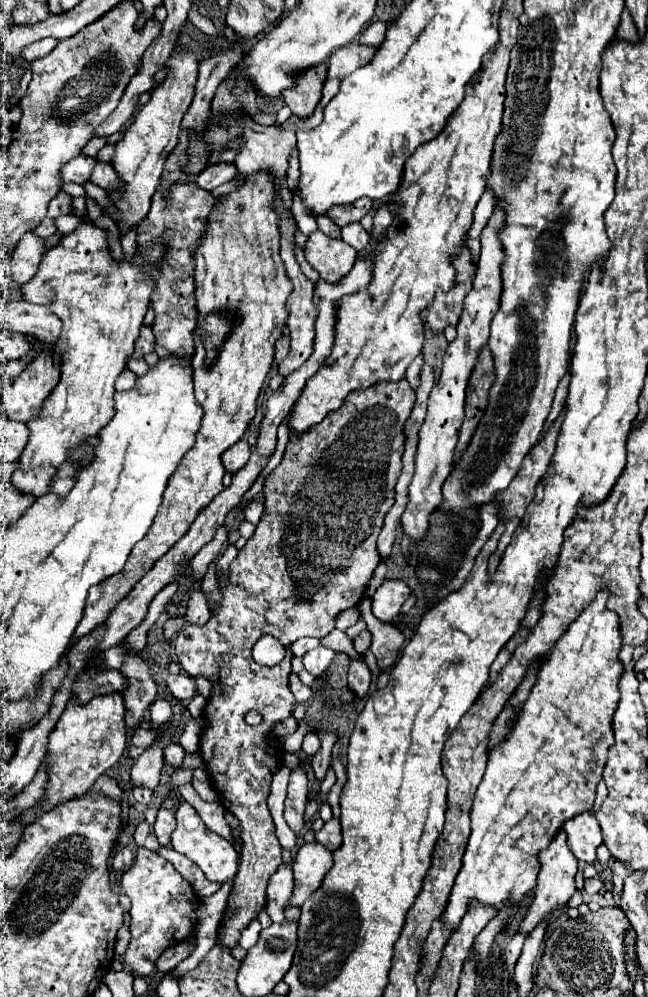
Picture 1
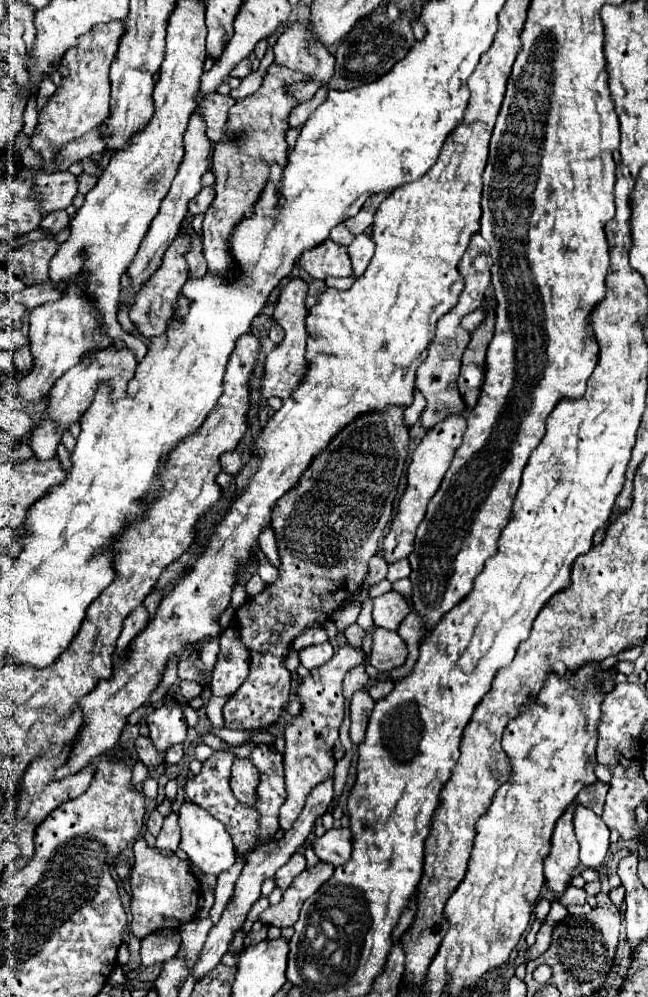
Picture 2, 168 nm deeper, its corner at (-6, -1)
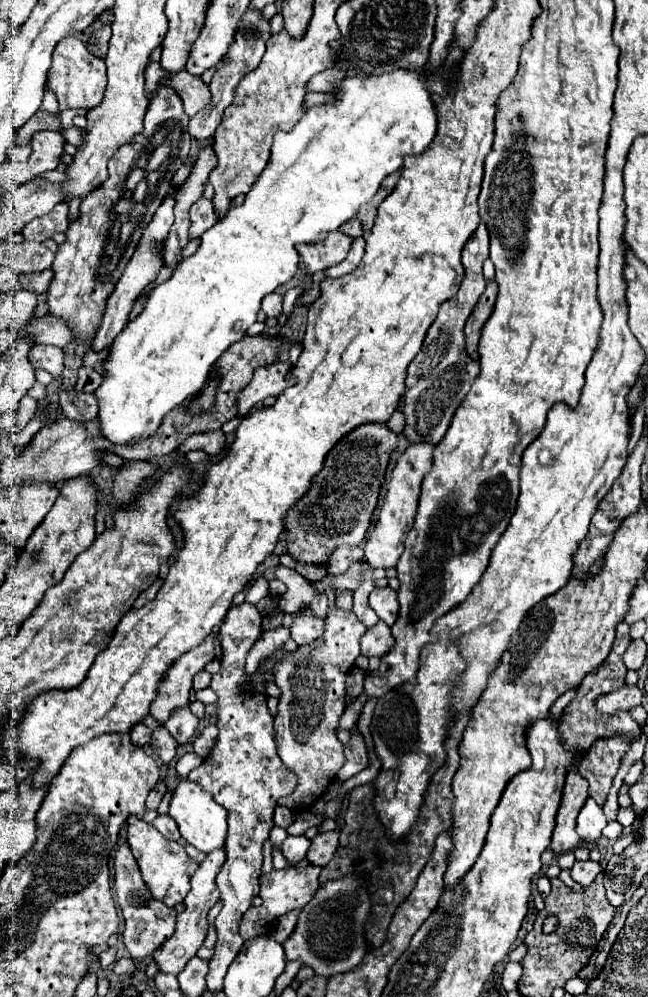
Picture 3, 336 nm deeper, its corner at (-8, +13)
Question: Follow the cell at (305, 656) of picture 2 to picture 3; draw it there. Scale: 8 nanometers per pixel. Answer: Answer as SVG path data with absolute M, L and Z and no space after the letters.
M307 607L301 609L301 617L291 627L291 637L297 645L309 645L311 641L317 641L323 635L325 621L315 619L307 613Z

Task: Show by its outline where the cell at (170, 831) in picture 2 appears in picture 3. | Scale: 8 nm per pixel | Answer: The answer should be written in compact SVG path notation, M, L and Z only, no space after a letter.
M157 815L157 819L153 821L155 829L165 837L165 839L173 839L173 841L179 841L181 839L181 833L177 829L177 823L171 815Z

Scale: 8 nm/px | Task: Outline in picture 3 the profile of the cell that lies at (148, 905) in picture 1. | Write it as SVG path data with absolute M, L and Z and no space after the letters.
M131 817L131 819L127 819L127 825L129 825L127 827L127 843L137 859L137 865L141 869L143 881L147 883L151 897L155 897L157 901L163 901L169 907L175 907L189 893L189 889L191 889L189 879L197 871L199 865L185 853L183 845L179 845L177 841L165 839L153 825L145 823L143 819Z

